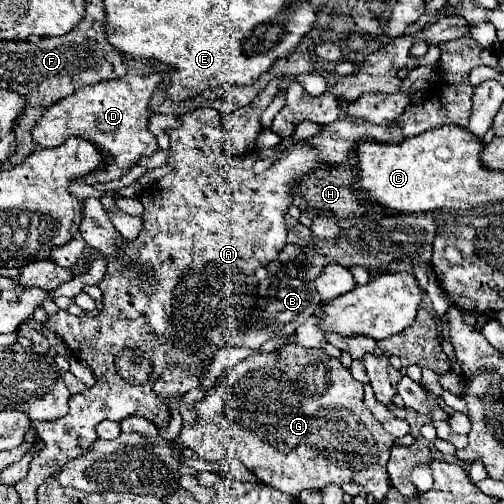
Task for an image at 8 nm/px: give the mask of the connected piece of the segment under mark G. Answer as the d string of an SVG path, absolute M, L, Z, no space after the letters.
M290 343L266 355L254 353L224 371L216 379L216 385L194 403L192 411L196 413L196 421L192 425L182 425L178 435L184 447L192 449L198 459L204 461L240 459L262 483L290 493L292 497L298 497L304 489L322 489L328 483L358 483L382 501L392 489L386 475L386 461L394 437L384 431L382 423L378 423L364 405L362 383L352 379L350 369L344 367L340 359L326 355L322 349Z

